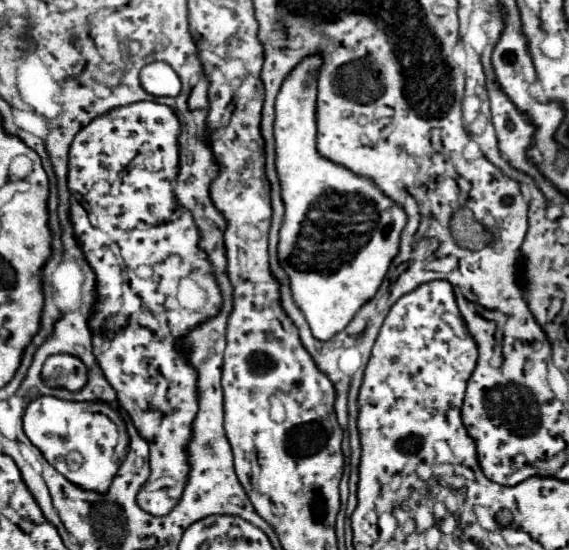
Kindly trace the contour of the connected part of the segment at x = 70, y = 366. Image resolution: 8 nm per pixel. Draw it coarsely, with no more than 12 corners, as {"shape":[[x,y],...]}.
{"shape":[[53,355],[43,365],[49,387],[79,391],[87,367],[71,355]]}

